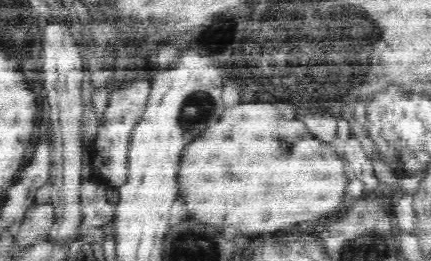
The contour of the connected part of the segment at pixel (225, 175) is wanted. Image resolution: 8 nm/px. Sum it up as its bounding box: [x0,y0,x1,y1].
[181,100,351,236]

